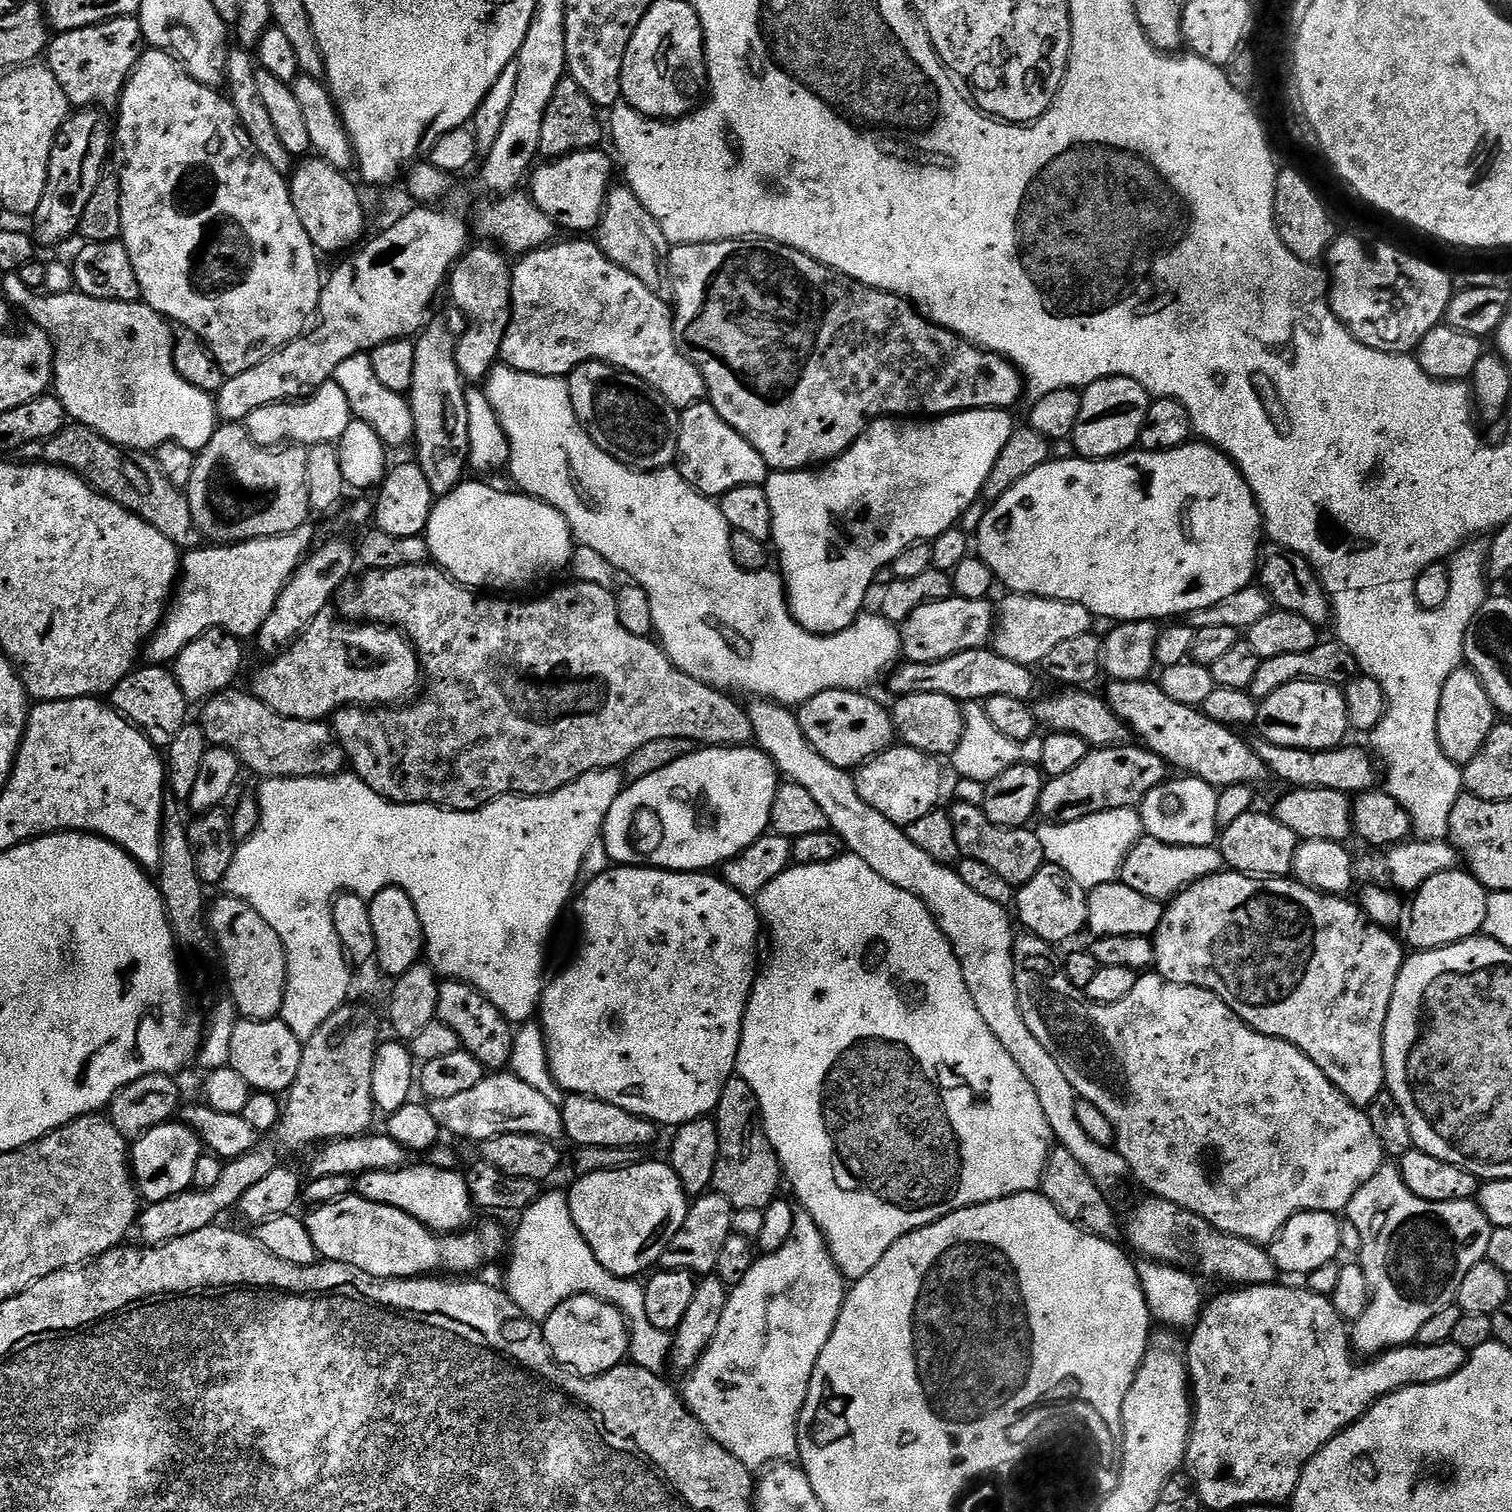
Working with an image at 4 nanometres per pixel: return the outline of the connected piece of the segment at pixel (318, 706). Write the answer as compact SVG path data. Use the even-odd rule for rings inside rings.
M327 611L318 614L315 622L301 634L300 639L291 645L283 654L275 657L271 661L272 664L265 672L260 672L256 676L256 688L254 687L254 695L265 704L270 706L270 710L274 710L278 714L282 714L286 718L294 718L295 720L318 720L323 721L325 718L331 717L345 706L404 706L409 702L415 701L422 692L422 669L420 667L420 658L416 655L416 649L412 647L412 641L404 635L398 628L391 626L381 626L371 622L349 622L344 618L331 616Z

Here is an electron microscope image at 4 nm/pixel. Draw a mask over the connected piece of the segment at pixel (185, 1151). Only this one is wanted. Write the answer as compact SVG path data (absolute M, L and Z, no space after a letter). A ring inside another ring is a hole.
M169 1122L152 1128L130 1148L132 1175L141 1197L148 1204L157 1204L189 1191L192 1188L194 1166L205 1152L200 1136L183 1122Z

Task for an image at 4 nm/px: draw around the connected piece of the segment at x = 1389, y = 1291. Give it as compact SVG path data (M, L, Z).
M1381 1166L1354 1194L1346 1209L1346 1219L1358 1226L1362 1234L1362 1250L1358 1262L1370 1282L1370 1302L1366 1314L1350 1328L1350 1344L1361 1357L1371 1358L1388 1352L1391 1348L1402 1348L1415 1341L1418 1330L1434 1314L1446 1310L1456 1303L1456 1295L1462 1286L1462 1278L1484 1261L1490 1246L1490 1234L1494 1225L1486 1218L1476 1200L1458 1202L1426 1202L1418 1194L1410 1194L1406 1182L1402 1182L1399 1167Z

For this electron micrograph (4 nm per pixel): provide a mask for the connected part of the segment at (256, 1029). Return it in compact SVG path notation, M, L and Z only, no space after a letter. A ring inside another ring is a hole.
M240 1018L230 1039L228 1067L246 1078L249 1089L273 1094L287 1093L298 1078L298 1066L302 1066L301 1040L283 1020L246 1020Z

